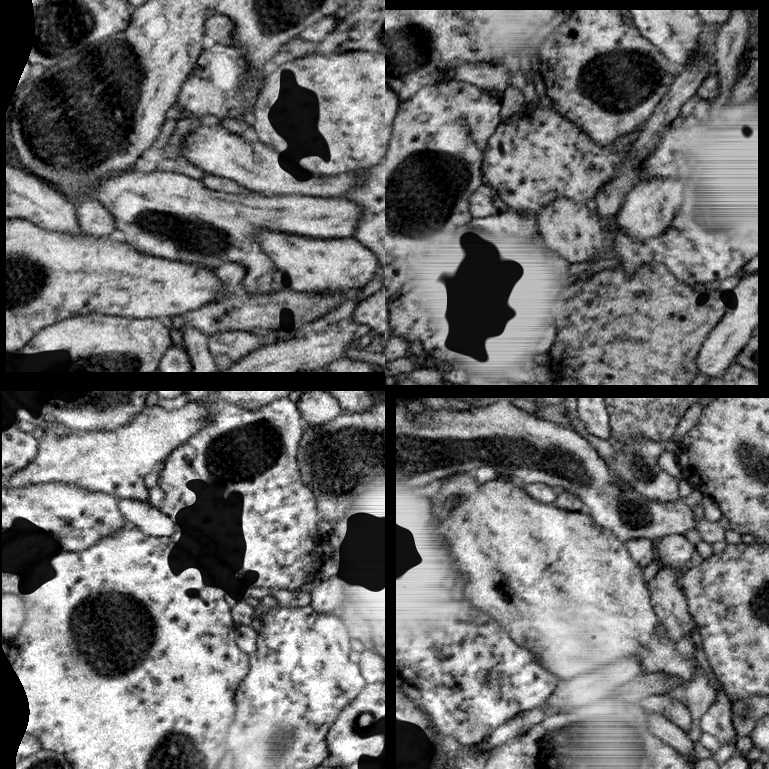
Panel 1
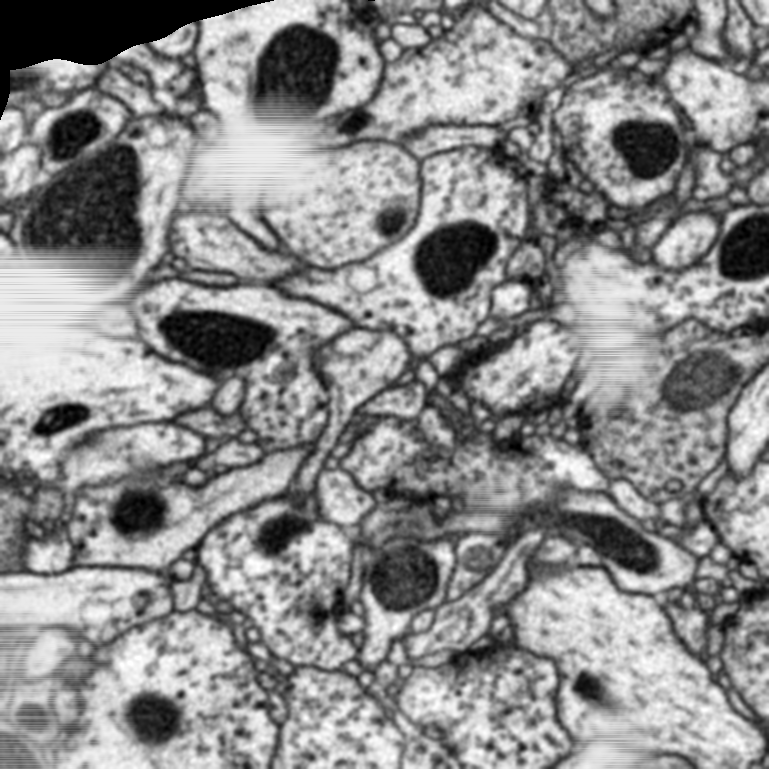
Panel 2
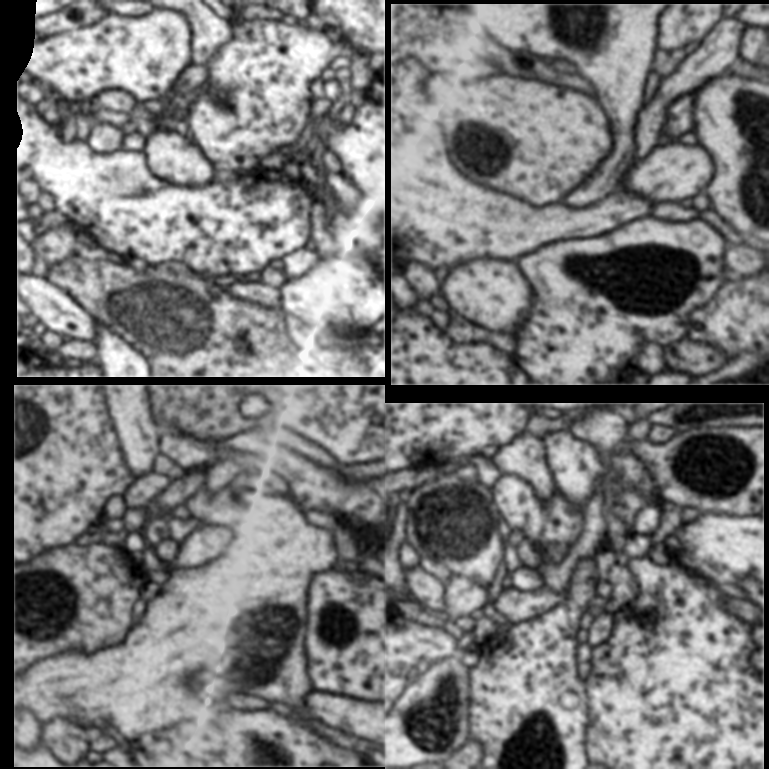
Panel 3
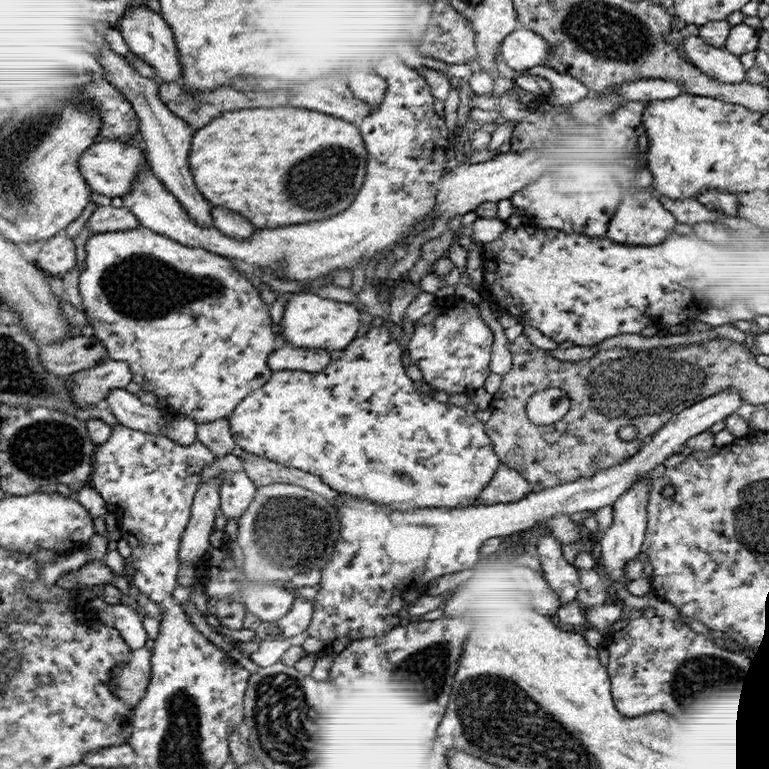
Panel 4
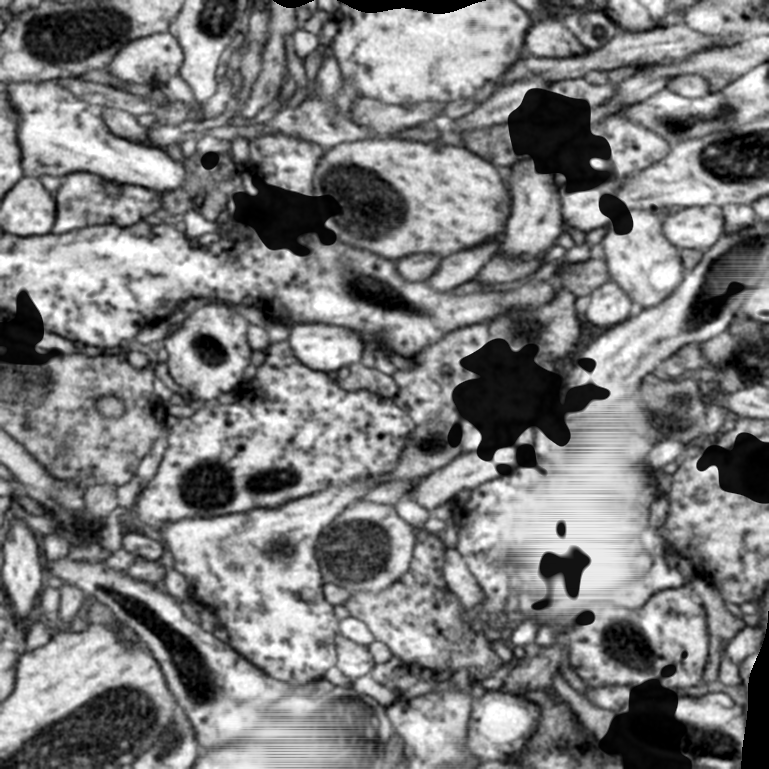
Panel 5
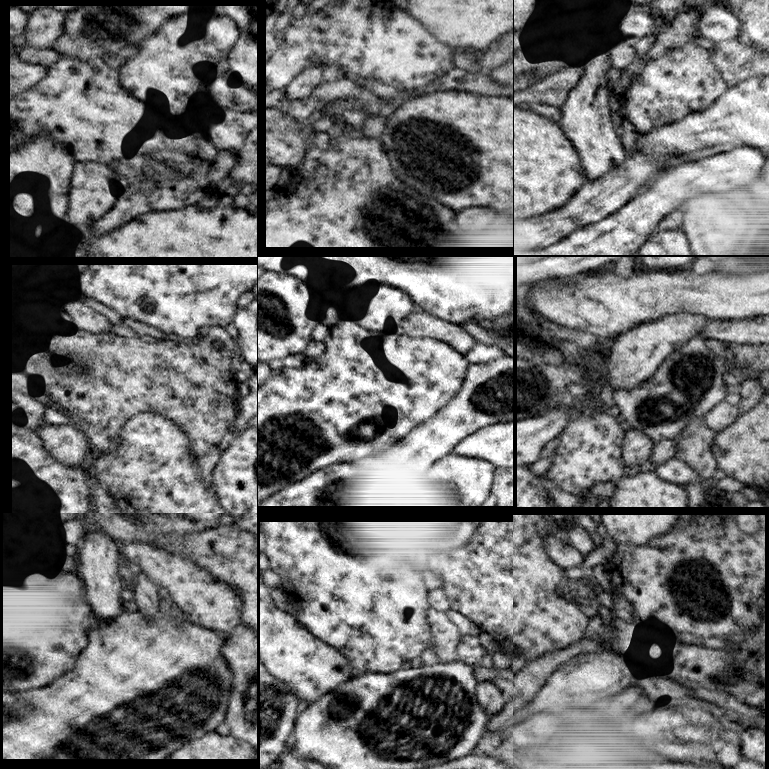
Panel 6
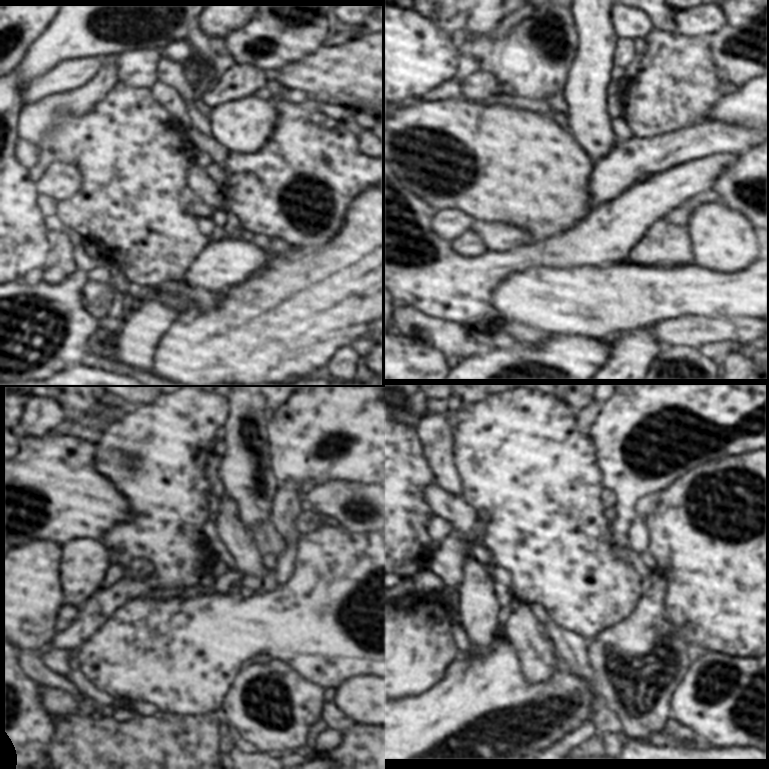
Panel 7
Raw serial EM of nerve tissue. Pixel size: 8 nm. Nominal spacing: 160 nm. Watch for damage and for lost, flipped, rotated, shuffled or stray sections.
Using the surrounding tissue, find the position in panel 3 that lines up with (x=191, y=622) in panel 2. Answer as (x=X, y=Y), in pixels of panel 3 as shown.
(x=665, y=574)

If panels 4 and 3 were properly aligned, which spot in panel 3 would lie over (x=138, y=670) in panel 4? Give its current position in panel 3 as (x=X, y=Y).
(x=589, y=673)

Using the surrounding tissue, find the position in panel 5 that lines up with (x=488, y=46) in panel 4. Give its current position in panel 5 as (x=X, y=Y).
(x=204, y=55)

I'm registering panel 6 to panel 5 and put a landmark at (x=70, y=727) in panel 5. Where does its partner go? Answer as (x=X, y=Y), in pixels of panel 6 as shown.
(x=161, y=695)

